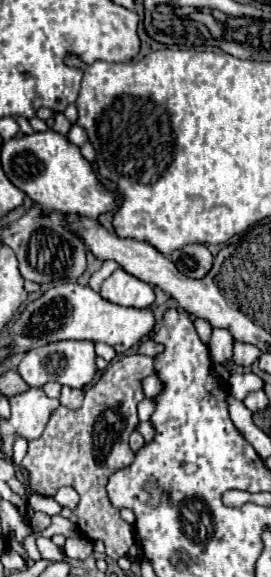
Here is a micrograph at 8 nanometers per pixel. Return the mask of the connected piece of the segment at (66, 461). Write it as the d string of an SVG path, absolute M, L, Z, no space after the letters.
M126 354L120 358L114 358L106 372L100 376L100 380L86 388L86 398L84 404L78 410L70 410L60 406L48 420L48 426L44 434L36 440L28 442L28 452L22 460L22 466L30 472L30 490L38 492L42 496L54 496L56 488L62 486L72 486L80 494L80 504L74 510L76 520L78 520L78 530L88 538L88 540L102 540L106 544L106 556L118 560L120 556L128 554L128 548L134 544L134 530L128 522L120 518L118 508L114 508L108 500L106 494L106 482L110 474L114 474L120 468L126 468L128 464L134 462L134 452L128 446L128 436L130 432L140 424L138 420L138 404L146 398L142 390L142 380L146 376L154 374L154 360L144 354Z

